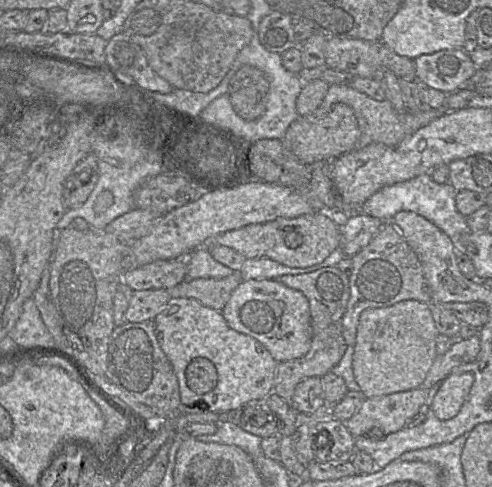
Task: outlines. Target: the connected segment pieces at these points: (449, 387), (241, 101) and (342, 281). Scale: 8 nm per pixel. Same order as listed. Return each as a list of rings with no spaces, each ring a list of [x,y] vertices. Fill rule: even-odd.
[[[472,373],[449,374],[431,402],[435,416],[440,420],[455,417],[467,399],[474,382]]]
[[[252,65],[241,66],[228,86],[228,97],[235,113],[247,121],[256,120],[264,114],[268,93],[265,73]]]
[[[336,266],[322,267],[310,273],[283,275],[278,280],[283,285],[302,292],[308,299],[311,317],[311,347],[301,358],[280,362],[277,365],[273,392],[292,406],[296,386],[310,377],[328,374],[342,359],[347,344],[342,334],[342,318],[349,296],[349,276]]]

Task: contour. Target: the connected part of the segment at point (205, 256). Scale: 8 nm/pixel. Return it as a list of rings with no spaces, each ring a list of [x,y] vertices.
[[[198,247],[187,254],[185,280],[198,278],[222,279],[235,271],[216,261],[207,247]]]

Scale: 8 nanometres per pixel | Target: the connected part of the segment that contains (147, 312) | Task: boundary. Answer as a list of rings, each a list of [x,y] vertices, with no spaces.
[[[165,289],[134,291],[125,312],[126,322],[140,323],[154,320],[170,298],[169,291]]]

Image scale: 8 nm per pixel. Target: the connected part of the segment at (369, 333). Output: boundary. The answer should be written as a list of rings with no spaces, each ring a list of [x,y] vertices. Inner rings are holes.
[[[403,300],[388,307],[364,310],[359,318],[352,357],[354,379],[364,397],[385,396],[420,387],[437,357],[438,334],[429,303]]]

